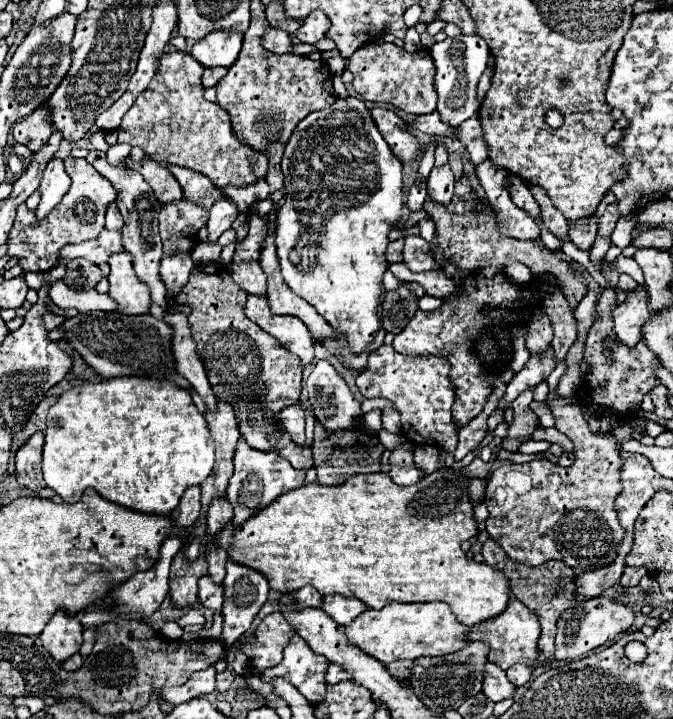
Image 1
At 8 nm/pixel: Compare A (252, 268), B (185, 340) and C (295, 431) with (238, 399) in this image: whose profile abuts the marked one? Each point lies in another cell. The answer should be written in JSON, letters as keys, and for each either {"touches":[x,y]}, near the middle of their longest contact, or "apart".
{"A":{"touches":[235,282]},"B":{"touches":[200,358]},"C":{"touches":[283,430]}}

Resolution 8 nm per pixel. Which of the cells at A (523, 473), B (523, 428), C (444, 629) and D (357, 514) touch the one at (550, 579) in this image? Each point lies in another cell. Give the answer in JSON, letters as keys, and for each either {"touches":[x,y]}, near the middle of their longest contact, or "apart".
{"A":{"touches":[558,560]},"B":"apart","C":"apart","D":{"touches":[501,573]}}

